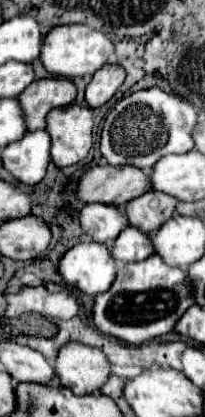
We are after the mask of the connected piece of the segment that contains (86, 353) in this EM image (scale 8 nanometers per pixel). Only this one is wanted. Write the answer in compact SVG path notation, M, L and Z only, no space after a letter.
M78 342L60 348L54 370L60 384L74 394L96 394L110 378L110 362L106 354Z

